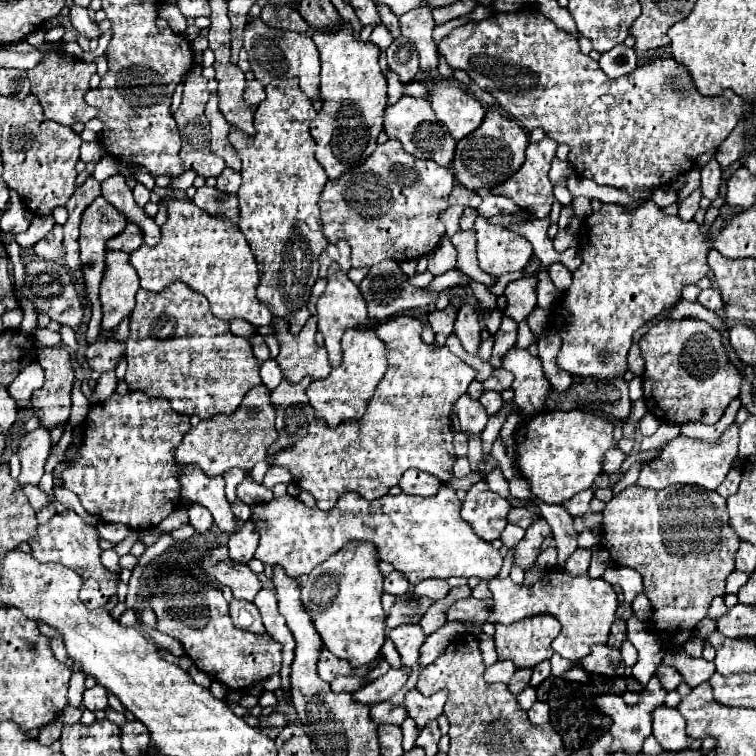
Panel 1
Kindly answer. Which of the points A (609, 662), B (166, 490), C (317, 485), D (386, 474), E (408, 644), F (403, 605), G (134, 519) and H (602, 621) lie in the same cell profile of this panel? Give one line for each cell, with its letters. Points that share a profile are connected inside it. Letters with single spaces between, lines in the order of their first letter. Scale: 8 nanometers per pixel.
A
B G
C D
E
F
H

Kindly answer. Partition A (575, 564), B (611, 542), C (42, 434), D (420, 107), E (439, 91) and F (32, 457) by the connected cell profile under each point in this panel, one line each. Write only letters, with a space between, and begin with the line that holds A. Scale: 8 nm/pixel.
A
B
C F
D
E

